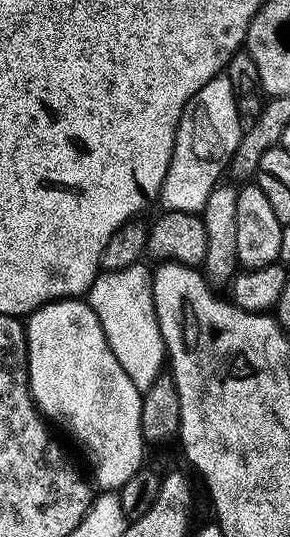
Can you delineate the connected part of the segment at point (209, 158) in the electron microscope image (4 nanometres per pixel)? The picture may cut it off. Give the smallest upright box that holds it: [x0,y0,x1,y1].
[158,73,245,214]

